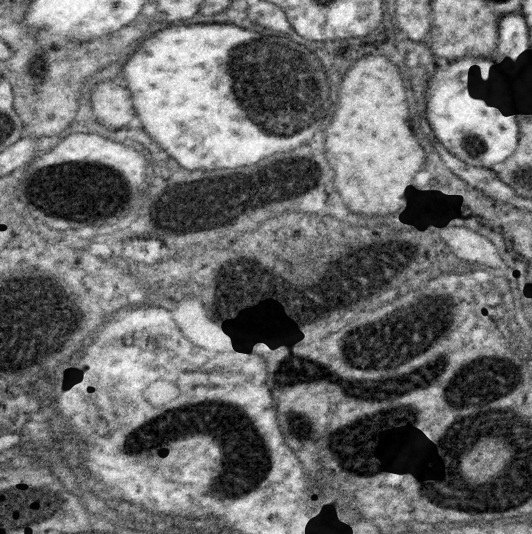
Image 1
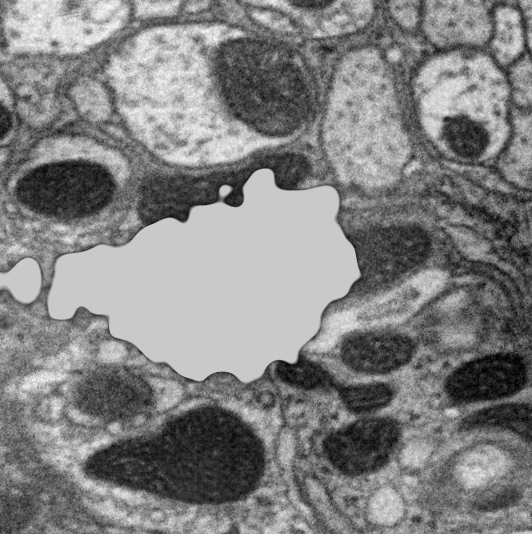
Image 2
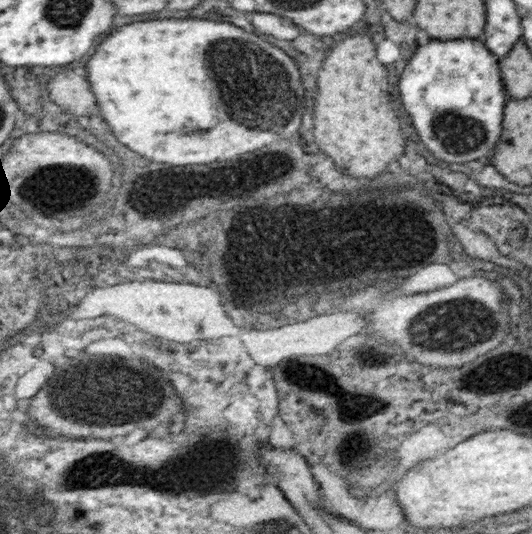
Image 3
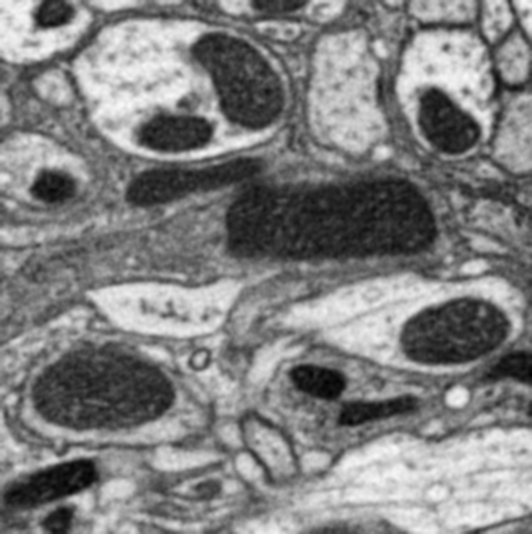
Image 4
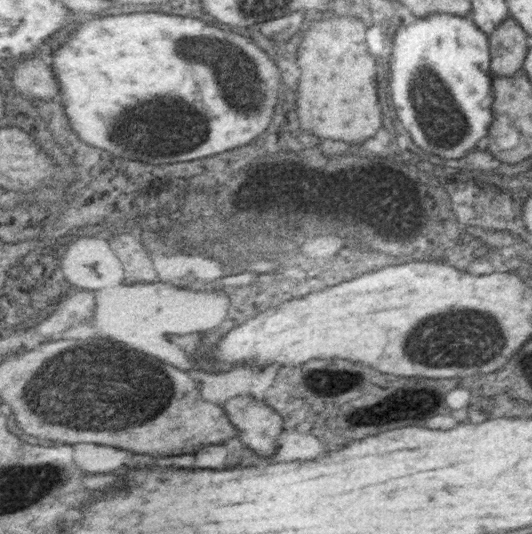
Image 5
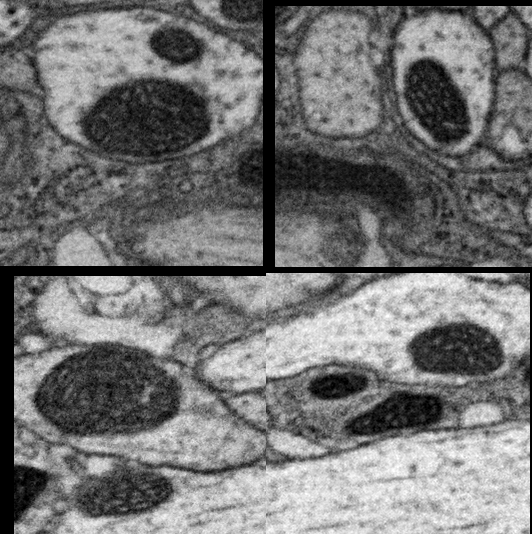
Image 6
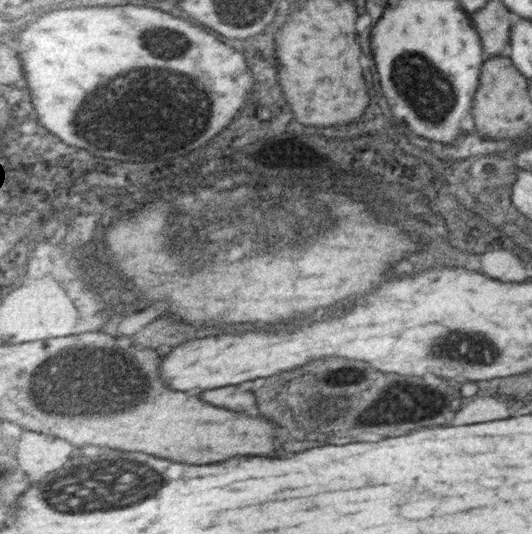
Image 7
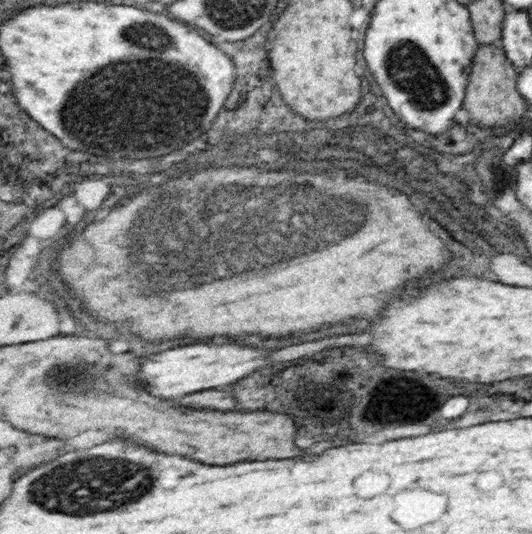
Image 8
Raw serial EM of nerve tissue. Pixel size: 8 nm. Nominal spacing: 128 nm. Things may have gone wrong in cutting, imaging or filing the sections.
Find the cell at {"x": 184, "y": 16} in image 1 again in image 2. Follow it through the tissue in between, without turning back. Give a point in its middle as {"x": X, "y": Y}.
{"x": 152, "y": 0}

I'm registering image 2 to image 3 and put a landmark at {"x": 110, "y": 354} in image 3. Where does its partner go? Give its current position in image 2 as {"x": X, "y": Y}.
{"x": 110, "y": 354}

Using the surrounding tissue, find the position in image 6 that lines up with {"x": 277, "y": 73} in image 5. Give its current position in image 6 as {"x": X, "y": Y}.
{"x": 285, "y": 78}

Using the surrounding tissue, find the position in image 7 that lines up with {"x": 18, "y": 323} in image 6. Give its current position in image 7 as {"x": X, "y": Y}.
{"x": 4, "y": 315}

